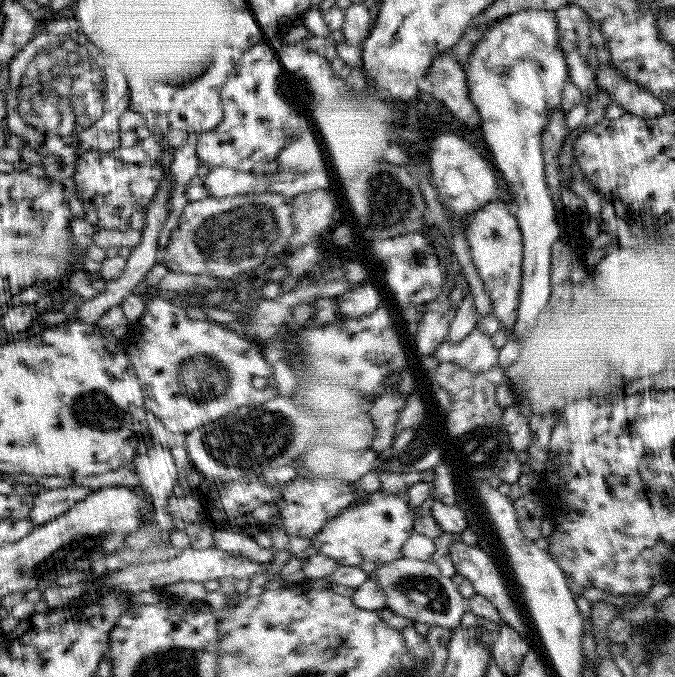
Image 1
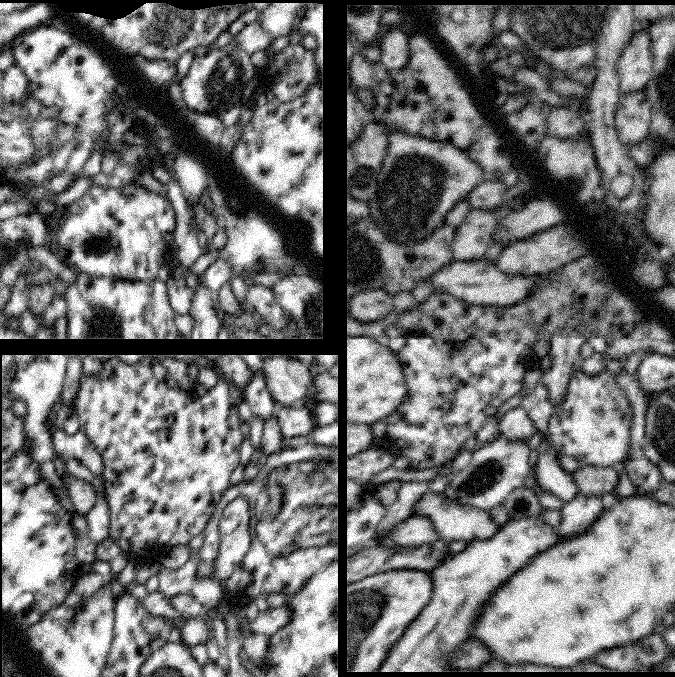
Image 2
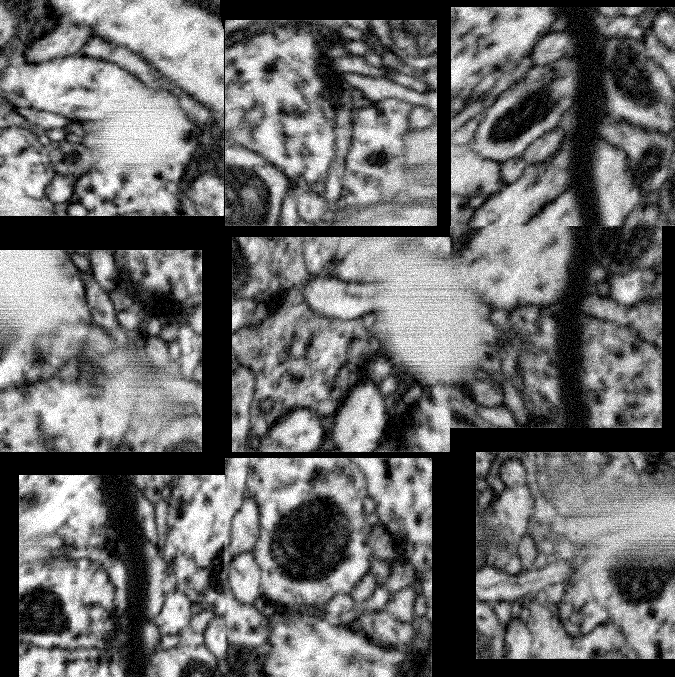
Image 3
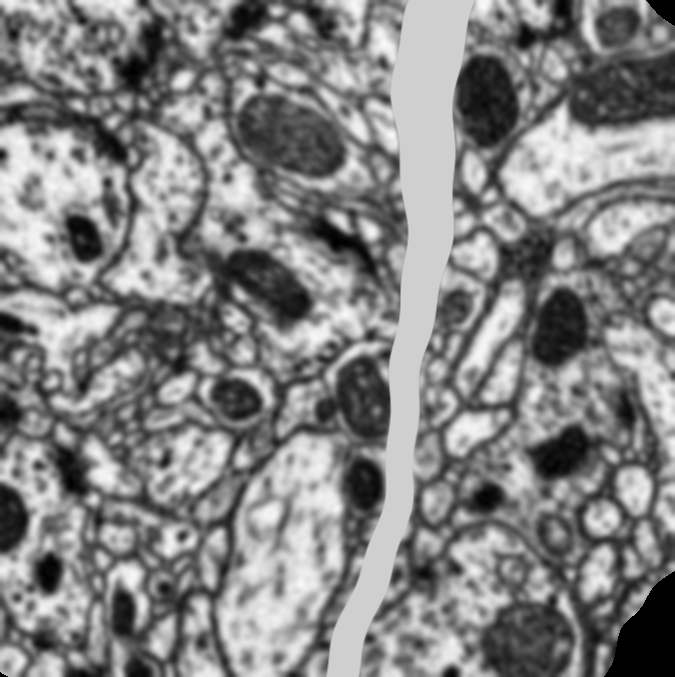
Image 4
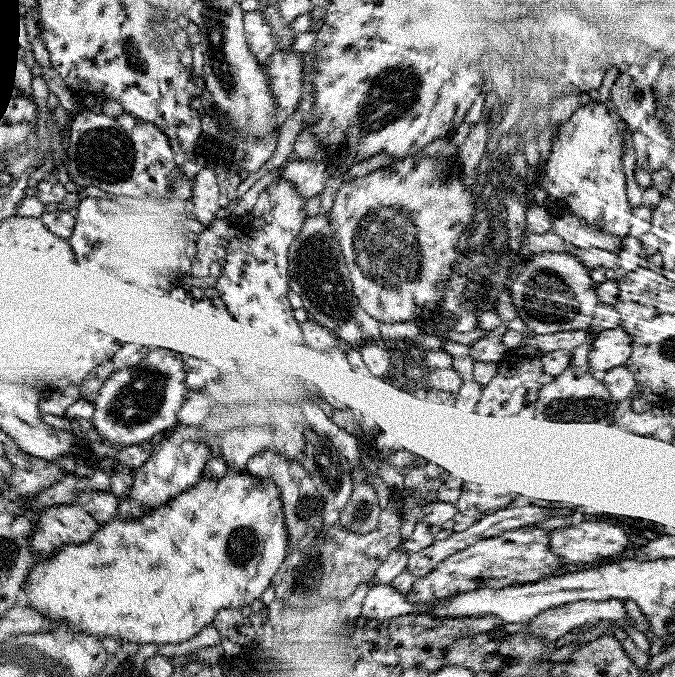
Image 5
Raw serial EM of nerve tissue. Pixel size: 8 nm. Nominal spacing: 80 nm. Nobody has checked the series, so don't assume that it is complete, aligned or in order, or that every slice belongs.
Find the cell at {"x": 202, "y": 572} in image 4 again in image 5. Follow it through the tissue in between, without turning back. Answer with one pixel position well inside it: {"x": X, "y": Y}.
{"x": 236, "y": 447}

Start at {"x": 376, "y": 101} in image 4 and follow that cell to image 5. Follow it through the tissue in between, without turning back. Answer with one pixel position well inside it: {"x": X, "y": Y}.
{"x": 609, "y": 355}

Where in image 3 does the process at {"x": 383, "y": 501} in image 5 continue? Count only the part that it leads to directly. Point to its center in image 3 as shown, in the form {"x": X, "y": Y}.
{"x": 634, "y": 226}

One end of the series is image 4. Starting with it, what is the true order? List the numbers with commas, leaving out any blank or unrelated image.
4, 2, 3, 1, 5

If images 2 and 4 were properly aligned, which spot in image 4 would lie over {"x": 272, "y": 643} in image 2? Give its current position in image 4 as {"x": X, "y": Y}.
{"x": 313, "y": 13}

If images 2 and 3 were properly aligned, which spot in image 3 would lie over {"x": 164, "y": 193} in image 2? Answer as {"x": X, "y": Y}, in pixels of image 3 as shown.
{"x": 114, "y": 566}

